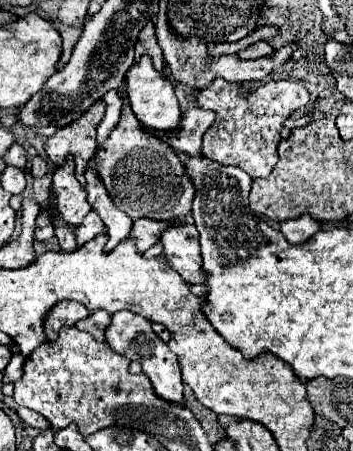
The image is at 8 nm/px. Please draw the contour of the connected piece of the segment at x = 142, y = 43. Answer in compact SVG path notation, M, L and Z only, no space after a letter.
M149 21L141 33L139 33L139 39L137 39L137 45L135 45L135 63L139 61L141 55L151 55L153 59L153 65L157 71L163 69L165 65L165 59L163 59L163 53L161 53L161 47L157 45L157 35L155 35L155 25Z

